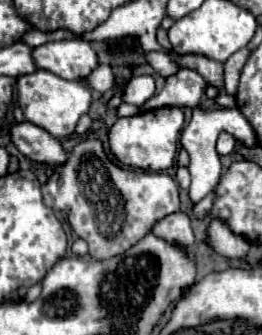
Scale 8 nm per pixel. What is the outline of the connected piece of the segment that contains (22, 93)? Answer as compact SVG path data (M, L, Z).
M38 69L32 75L24 75L18 77L18 105L24 111L26 121L46 129L52 137L68 137L74 133L76 123L82 115L88 113L90 105L92 105L92 95L90 89L82 83L76 81L66 81L50 71Z

